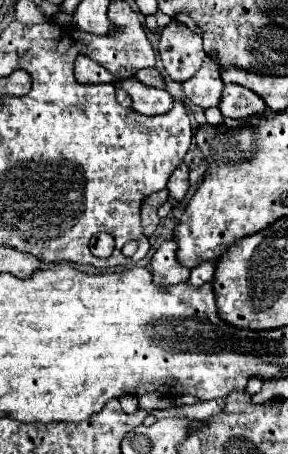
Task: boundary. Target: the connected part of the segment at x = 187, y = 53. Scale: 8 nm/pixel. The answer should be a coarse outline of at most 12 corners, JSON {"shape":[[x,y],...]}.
{"shape":[[178,22],[158,48],[174,82],[190,80],[206,56],[200,36]]}

